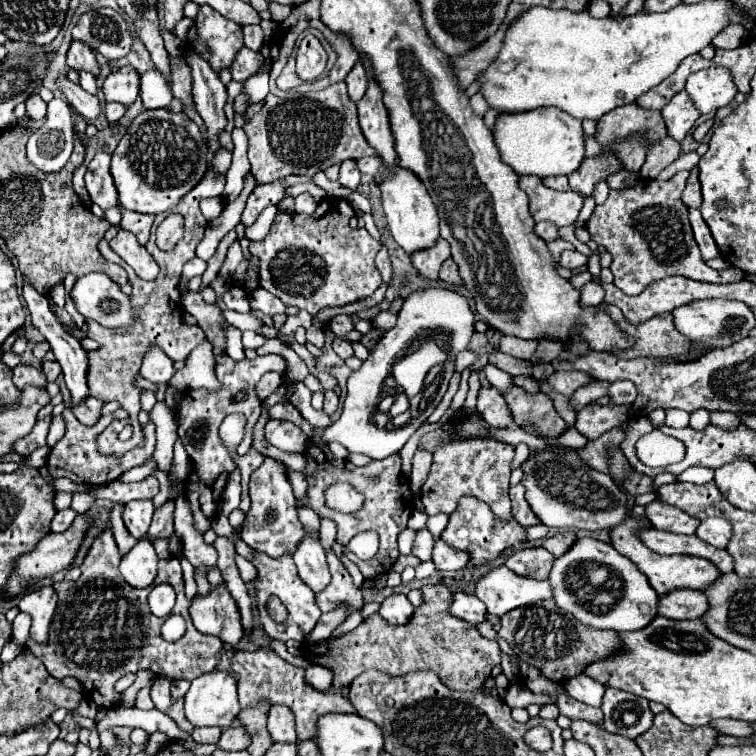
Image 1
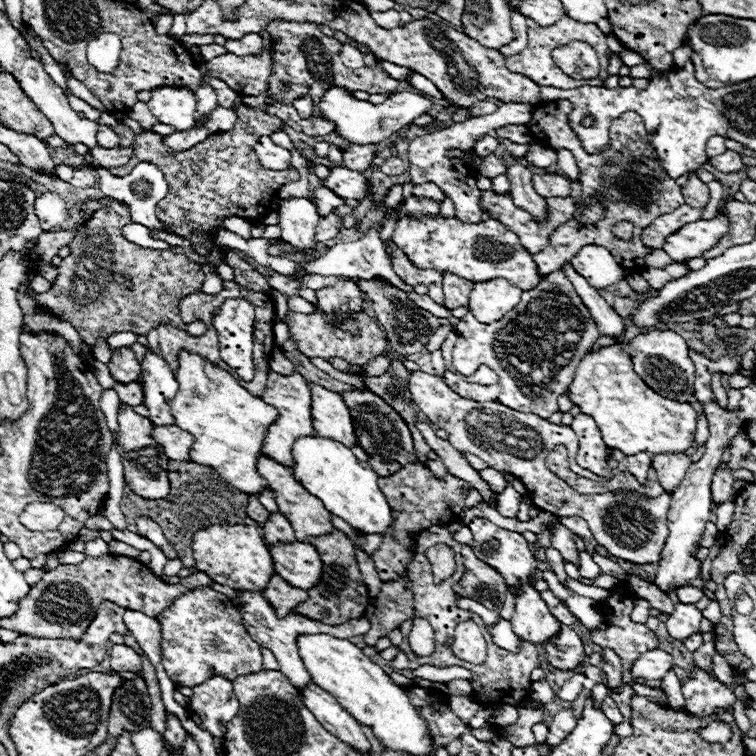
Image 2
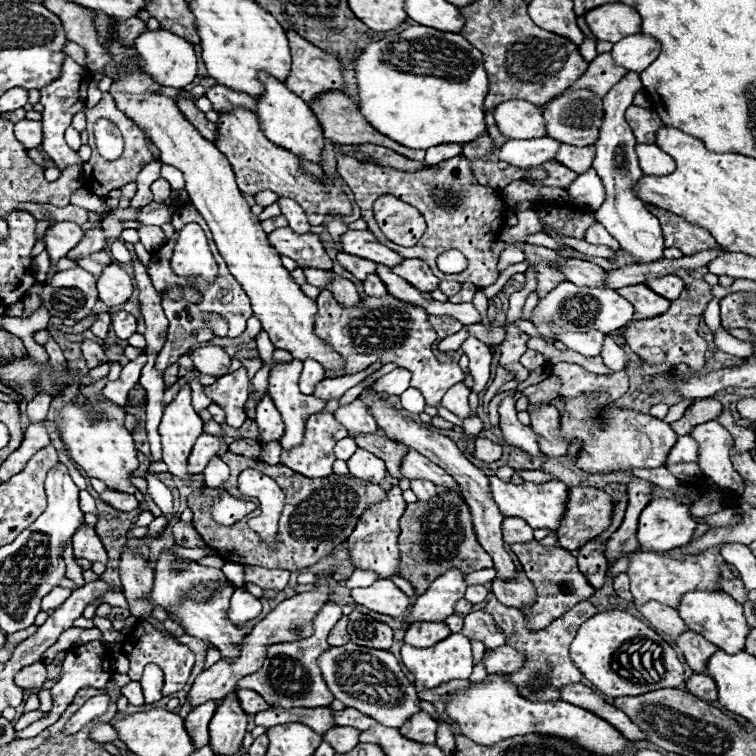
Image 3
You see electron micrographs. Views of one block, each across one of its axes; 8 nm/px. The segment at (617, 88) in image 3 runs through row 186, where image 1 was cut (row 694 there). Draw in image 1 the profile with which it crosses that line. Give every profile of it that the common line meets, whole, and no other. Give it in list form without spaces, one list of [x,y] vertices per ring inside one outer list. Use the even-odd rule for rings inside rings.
[[[606,688],[602,698],[602,712],[606,732],[626,738],[636,738],[646,732],[654,718],[648,700],[616,688]]]

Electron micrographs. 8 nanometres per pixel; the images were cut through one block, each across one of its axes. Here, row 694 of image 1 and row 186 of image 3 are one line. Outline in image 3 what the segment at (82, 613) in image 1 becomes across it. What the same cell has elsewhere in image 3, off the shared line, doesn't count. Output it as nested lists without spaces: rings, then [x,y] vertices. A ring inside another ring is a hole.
[[[108,92],[102,94],[102,100],[100,100],[96,106],[86,108],[84,112],[86,112],[86,129],[89,133],[88,145],[92,148],[92,158],[84,164],[84,184],[86,184],[86,188],[90,188],[90,192],[94,192],[94,194],[98,194],[98,196],[108,196],[110,190],[120,188],[120,186],[124,186],[124,184],[128,184],[128,182],[134,182],[134,178],[138,176],[140,168],[142,168],[146,162],[156,160],[156,156],[152,156],[152,152],[150,152],[150,148],[148,148],[148,144],[146,144],[146,136],[142,134],[142,130],[114,106],[114,100],[112,100],[112,96],[110,96]],[[96,118],[108,118],[108,120],[112,120],[112,122],[122,130],[122,134],[124,134],[124,146],[126,146],[122,158],[118,158],[118,160],[114,160],[114,162],[106,162],[98,153],[95,146],[95,138],[92,133],[94,120],[96,120]]]

